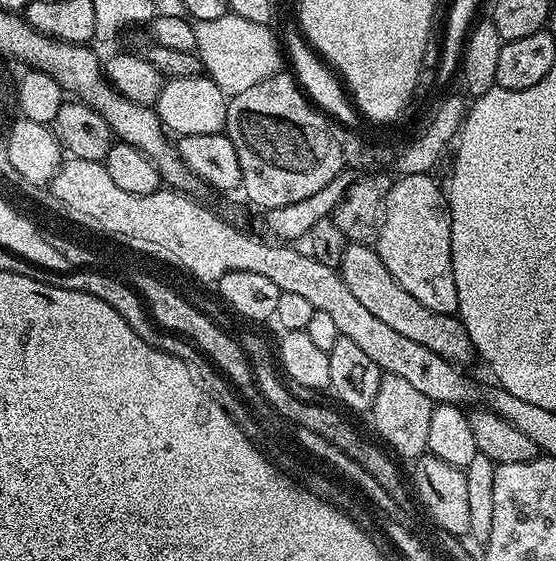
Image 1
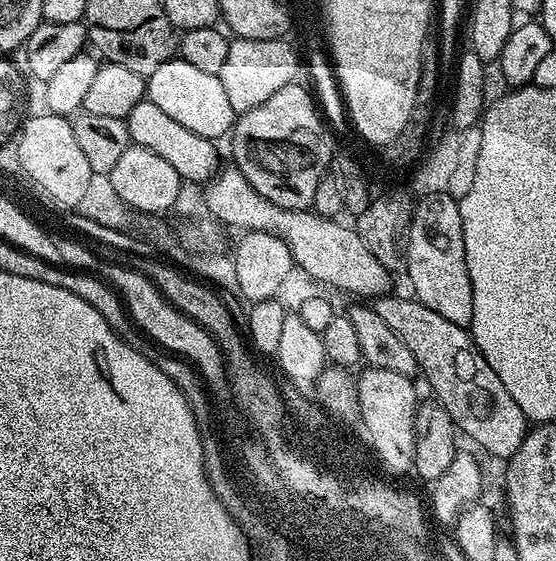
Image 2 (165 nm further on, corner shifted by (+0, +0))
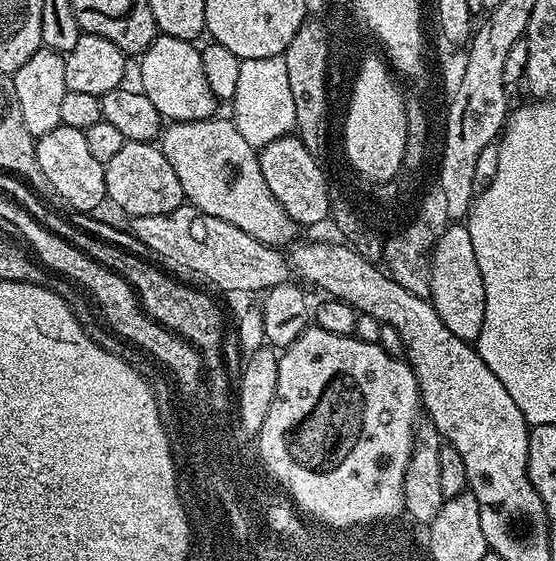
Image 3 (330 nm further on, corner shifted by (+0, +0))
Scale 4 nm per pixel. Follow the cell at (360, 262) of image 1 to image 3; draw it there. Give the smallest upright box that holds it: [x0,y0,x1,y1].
[158,119,298,245]

